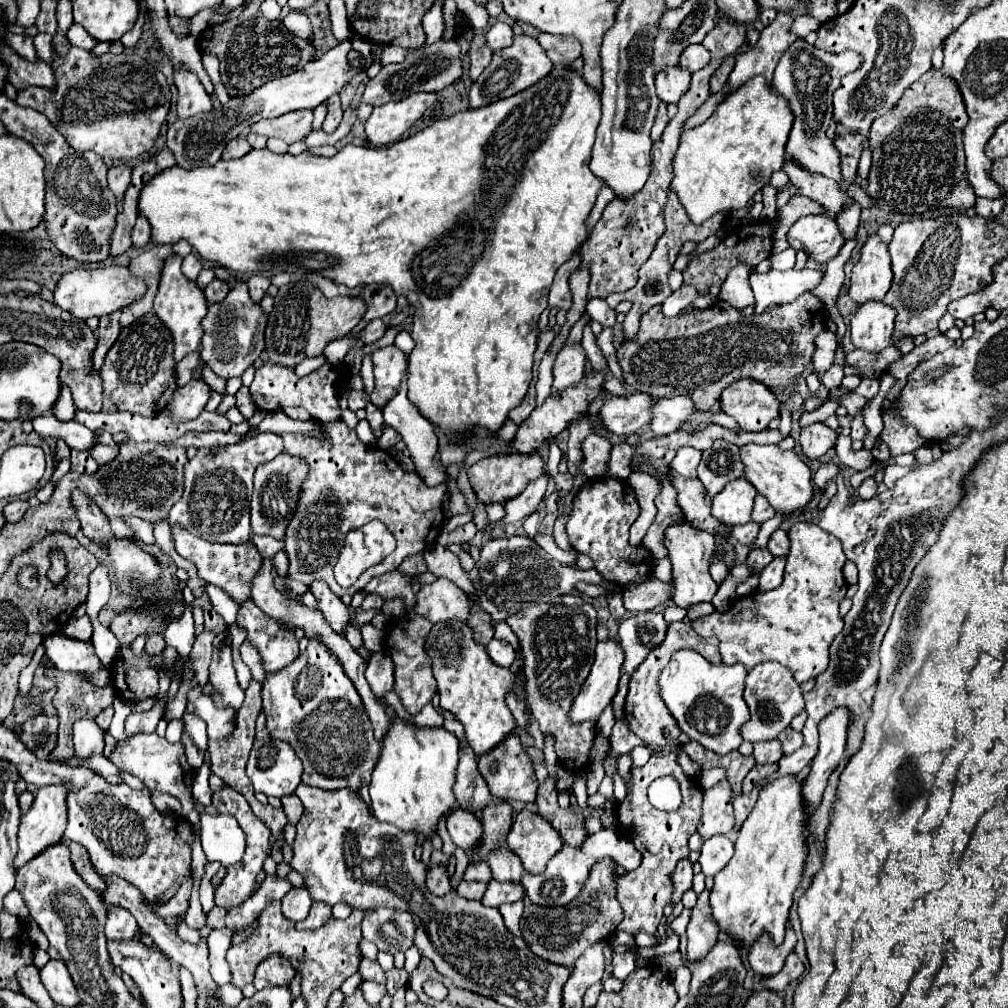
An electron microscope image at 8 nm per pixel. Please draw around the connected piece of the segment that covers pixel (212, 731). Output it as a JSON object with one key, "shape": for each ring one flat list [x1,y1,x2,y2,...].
{"shape":[[192,688,188,692,188,702,196,706,196,716,200,716,208,724,208,738,210,740,220,740,230,736,234,732,234,710,218,710,214,702,210,702,210,696,204,694,204,690]]}

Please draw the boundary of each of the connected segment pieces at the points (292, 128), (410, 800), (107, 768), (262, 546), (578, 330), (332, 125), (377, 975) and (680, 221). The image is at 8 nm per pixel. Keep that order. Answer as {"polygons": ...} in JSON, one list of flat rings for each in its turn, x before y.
{"polygons":[[[296,110,290,114,282,114,272,120,262,120,252,126,252,132,262,136,274,136,284,140,286,144,294,144,304,140,312,130,312,112,310,110]],[[394,718,394,724,382,740,380,760,372,772,370,798,374,816,380,822,392,822,402,832,414,832,432,840,438,836,440,818,458,808,452,792,456,764,458,738,454,734,444,728,418,728]],[[103,754,91,756,89,759,82,760,80,758,72,757,70,762,66,762,69,766,84,766,98,771,105,778,111,775,119,775,123,770,116,767,108,758]],[[253,535,251,540,263,558,272,559,277,552,284,549,284,539]],[[584,314,584,316,582,316,582,318,580,318,580,320,571,328,568,338,566,339,566,342,564,342,564,346,573,343,581,343,583,329,588,322,590,322,590,316,588,316,588,314]],[[332,96,326,100,328,104,328,116,322,124,322,128,326,134,332,134,338,128,340,120,342,120,342,108,340,108,340,98,338,96]],[[362,958,358,972,362,974,362,980,376,980,376,982,380,982,380,984,386,982,386,974,384,974,384,970,380,968,380,964,378,964,376,960]],[[674,190,668,192,668,202,666,202,666,208,664,208,666,232,664,232,664,234,660,236,660,240,656,242,656,246,654,246,652,256,648,258,648,262,640,268,638,284,636,284,630,292,612,293,605,299,612,309,615,309,622,301,632,302,632,308,630,308,630,312,626,314,626,318,624,318,624,322,622,322,622,326,624,326,624,336,626,336,626,338,632,338,632,336,638,332,640,316,642,316,646,310,650,310,650,306,656,306,656,304,664,302,664,300,672,294,672,290,670,290,670,286,668,286,668,272,672,270,672,266,674,266,674,262,676,262,676,256,680,254,680,248,684,246,684,242,688,242,688,240,692,240,692,242,702,242,702,240,706,240,710,234,716,234,716,232,718,232,718,228,720,228,720,224,724,222,724,218,726,218,726,214,720,212,720,214,714,214,712,218,708,218,708,220,702,222,702,224,694,224,694,222,690,222,684,206,680,204,680,200,678,200,678,196,676,196,676,192,674,192]]]}

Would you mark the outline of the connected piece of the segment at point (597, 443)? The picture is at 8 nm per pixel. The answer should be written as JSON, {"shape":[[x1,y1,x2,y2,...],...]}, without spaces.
{"shape":[[592,435,586,437,582,442,582,464,580,470,586,478,596,478,598,474,604,474,608,470,610,451,612,445,606,438]]}

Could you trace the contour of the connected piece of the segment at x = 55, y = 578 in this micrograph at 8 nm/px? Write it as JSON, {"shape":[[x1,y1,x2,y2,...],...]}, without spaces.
{"shape":[[50,550,50,570,48,570,48,580,54,584,54,586,58,586,64,578,66,578,66,574,68,574,68,566,66,566,66,558,64,558,64,554,60,552,60,550]]}

